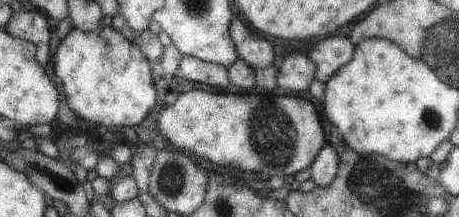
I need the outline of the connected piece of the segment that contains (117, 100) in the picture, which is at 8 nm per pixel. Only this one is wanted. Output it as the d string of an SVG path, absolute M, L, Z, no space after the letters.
M100 25L92 32L73 27L60 41L52 68L66 102L75 116L96 126L135 126L157 105L156 86L150 82L150 64L135 42L112 27Z

